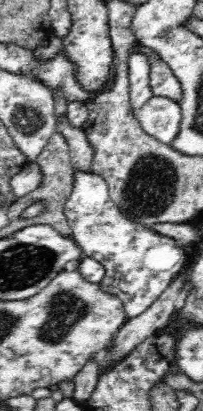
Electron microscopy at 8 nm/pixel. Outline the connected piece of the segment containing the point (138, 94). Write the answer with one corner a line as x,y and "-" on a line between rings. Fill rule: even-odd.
135,51
127,60
129,67
129,103
131,111
137,112
152,96
153,89
149,85
149,59
145,53

